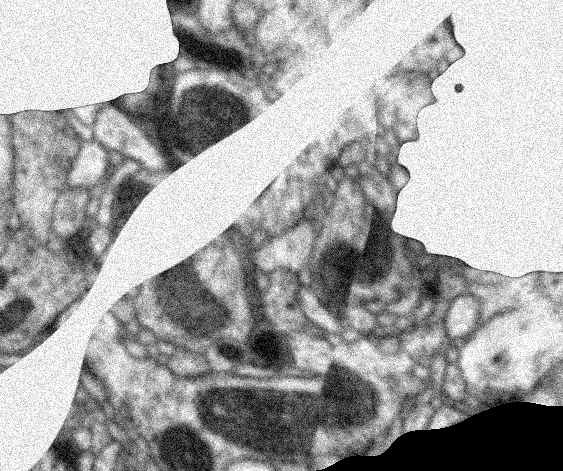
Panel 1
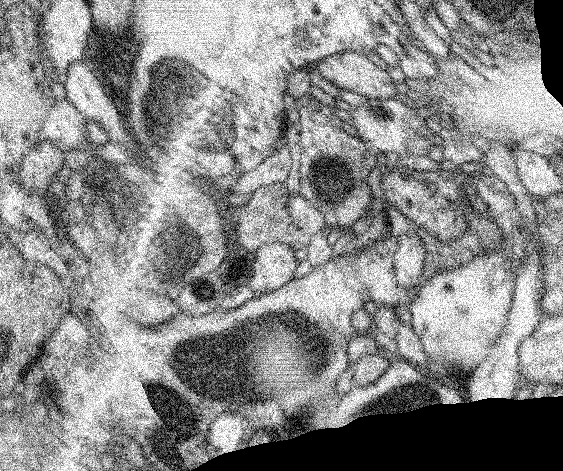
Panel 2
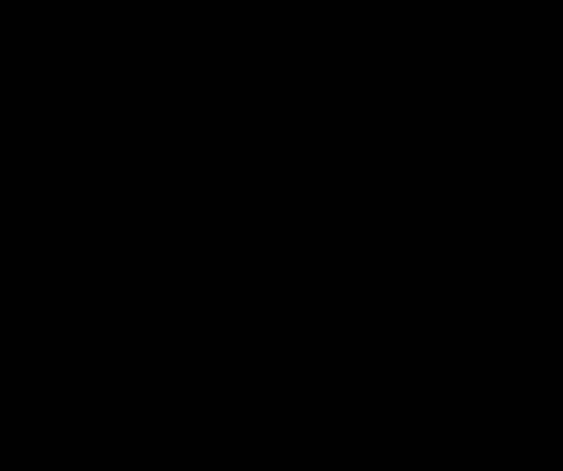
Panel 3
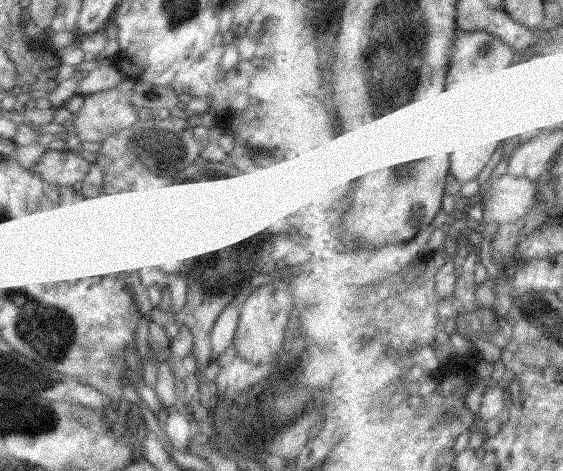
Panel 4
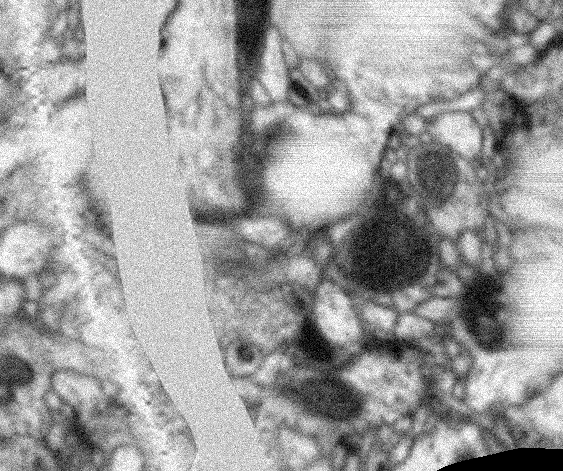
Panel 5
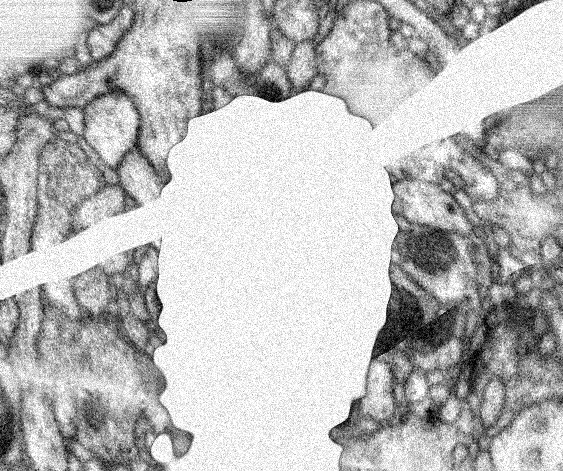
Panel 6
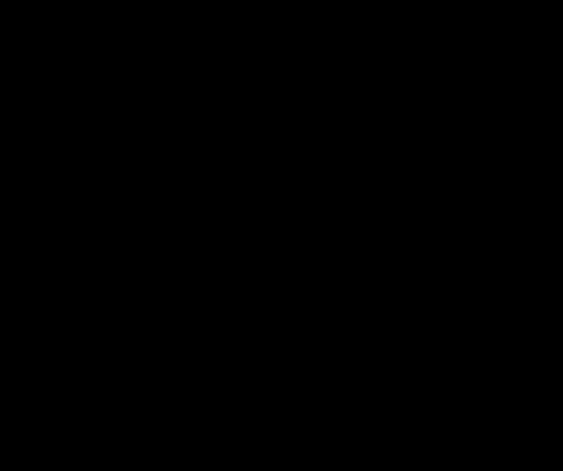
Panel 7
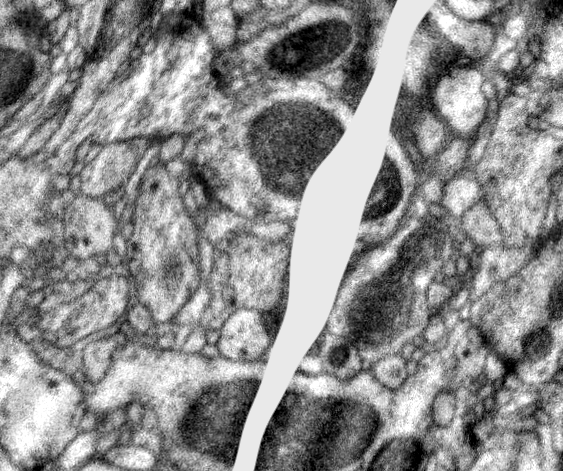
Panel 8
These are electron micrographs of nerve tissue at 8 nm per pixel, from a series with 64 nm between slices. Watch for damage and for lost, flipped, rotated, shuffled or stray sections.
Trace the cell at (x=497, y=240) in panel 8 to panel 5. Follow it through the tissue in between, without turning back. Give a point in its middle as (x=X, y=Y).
(x=5, y=299)

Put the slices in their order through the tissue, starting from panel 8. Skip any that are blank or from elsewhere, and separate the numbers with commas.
8, 2, 1, 6, 5, 4

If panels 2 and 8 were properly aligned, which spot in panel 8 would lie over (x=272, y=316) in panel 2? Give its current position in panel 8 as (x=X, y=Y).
(x=250, y=386)

